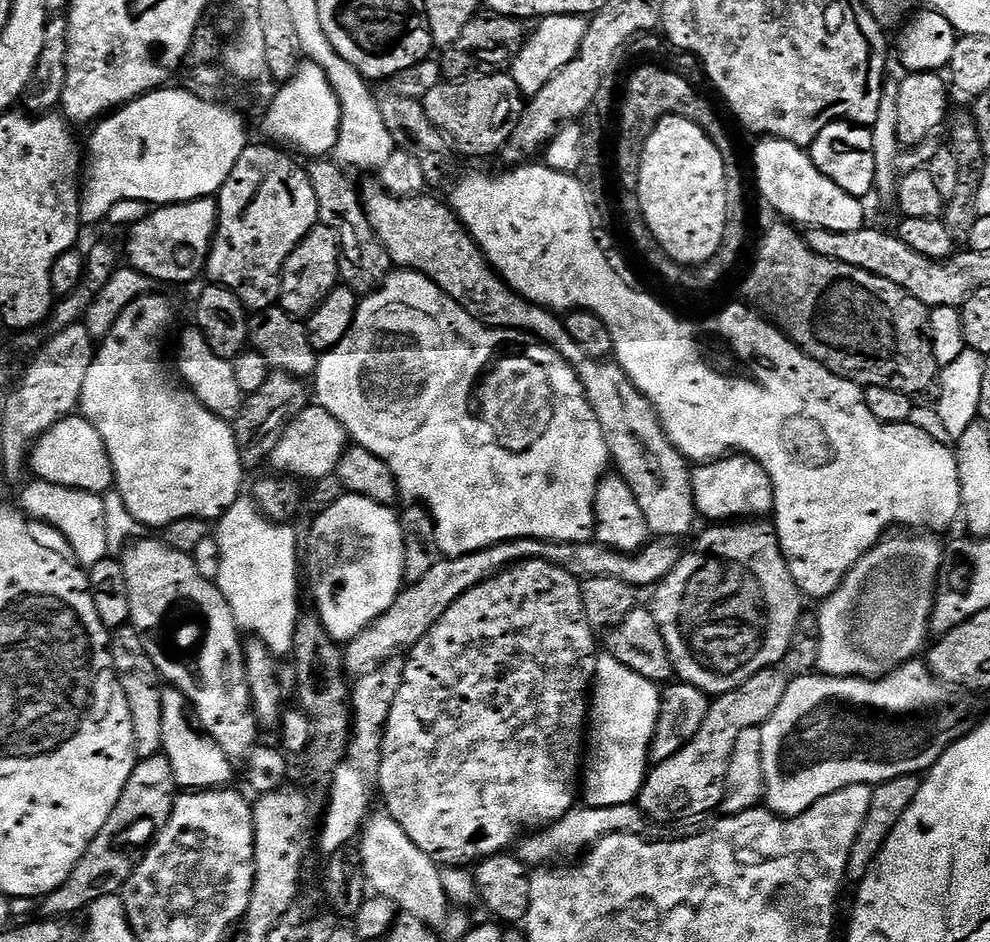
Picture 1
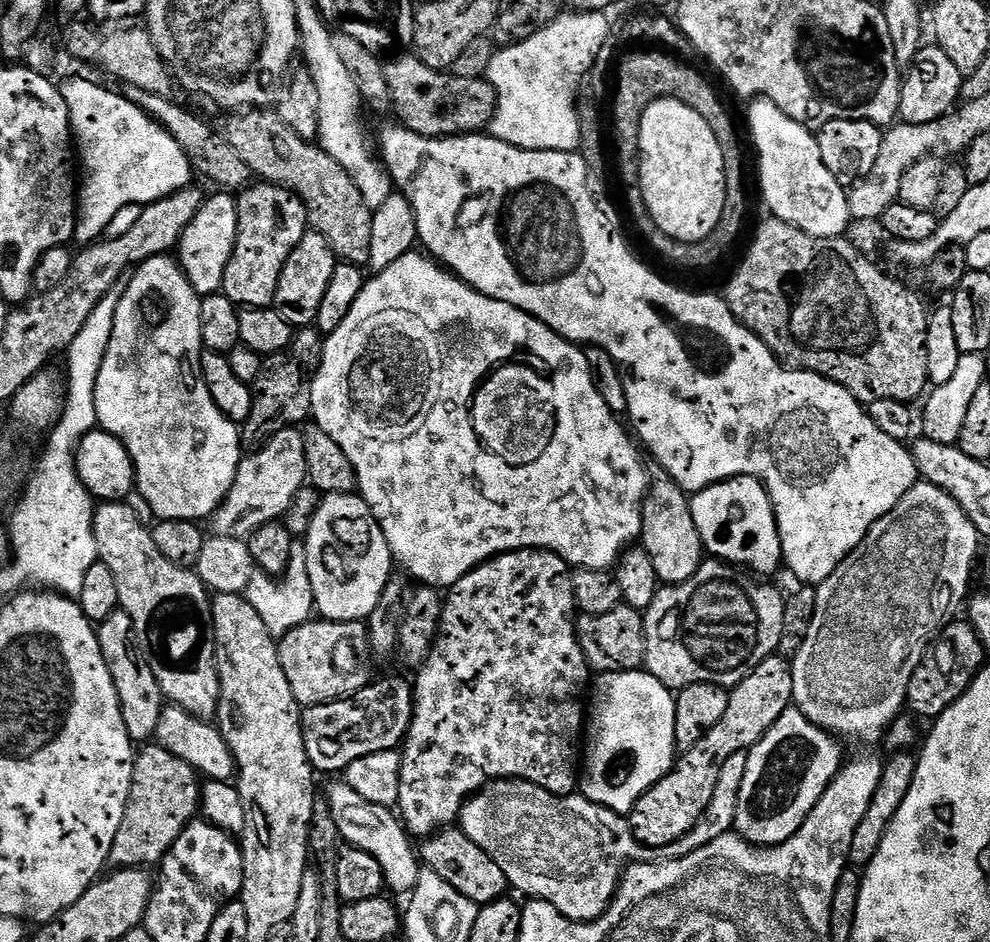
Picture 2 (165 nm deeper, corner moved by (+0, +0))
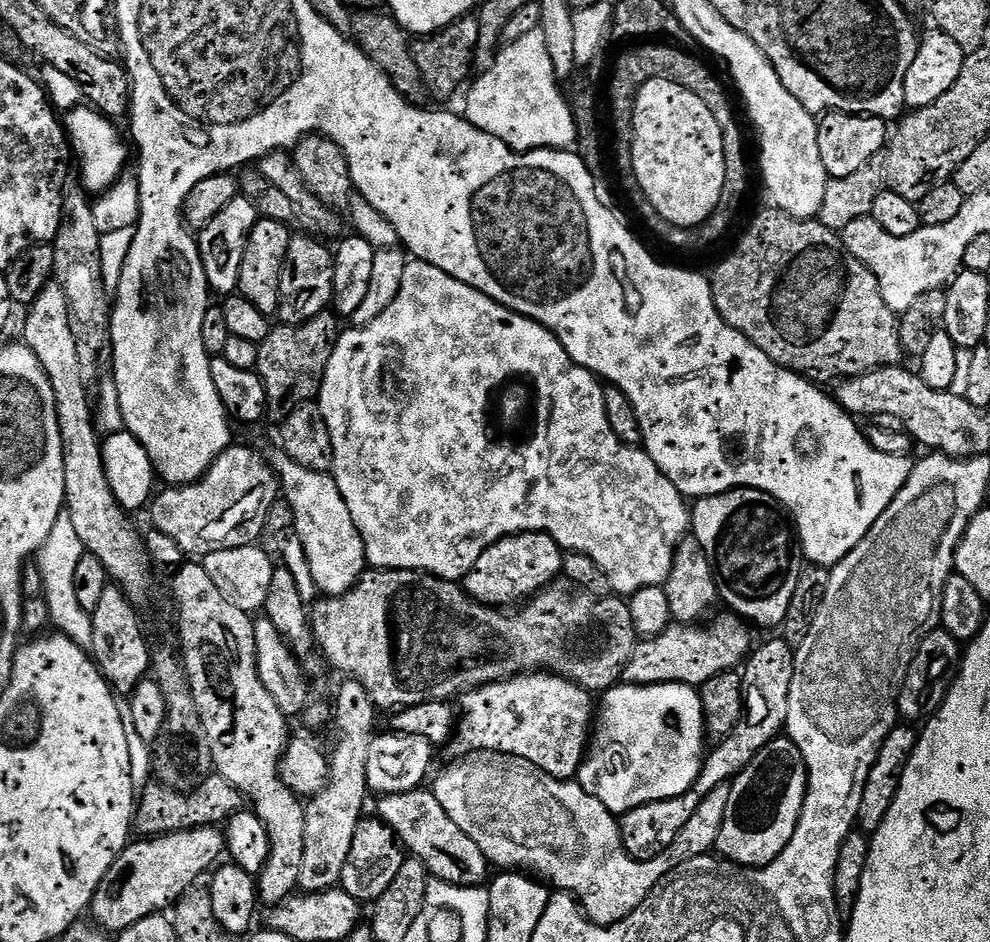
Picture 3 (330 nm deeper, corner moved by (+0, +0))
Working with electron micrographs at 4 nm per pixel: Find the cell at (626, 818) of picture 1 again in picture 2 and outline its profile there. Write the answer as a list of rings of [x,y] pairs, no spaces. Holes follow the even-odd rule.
[[[739,752],[738,754],[730,754],[730,758],[726,758],[726,763],[722,765],[722,774],[718,774],[718,786],[714,786],[714,798],[710,798],[710,806],[705,810],[704,817],[692,827],[689,832],[682,834],[682,838],[678,838],[674,842],[670,842],[667,848],[647,848],[645,844],[640,844],[634,838],[632,827],[628,825],[627,819],[619,812],[611,812],[610,809],[602,807],[601,804],[590,802],[583,794],[573,794],[570,796],[555,796],[550,790],[546,790],[542,786],[538,786],[529,780],[494,780],[484,785],[479,792],[468,797],[464,802],[464,809],[460,811],[458,827],[461,832],[465,832],[470,838],[470,842],[474,842],[478,846],[482,846],[482,850],[486,850],[486,854],[490,854],[490,858],[494,858],[494,862],[498,862],[498,867],[502,870],[502,874],[506,874],[509,885],[513,889],[517,888],[520,892],[525,892],[525,897],[534,900],[545,900],[550,902],[550,906],[554,906],[554,910],[558,910],[566,918],[571,920],[579,920],[581,922],[591,922],[597,920],[607,908],[612,904],[613,898],[616,896],[616,890],[620,886],[620,878],[624,875],[624,869],[629,864],[655,864],[661,860],[677,860],[686,854],[690,854],[694,850],[698,850],[702,846],[706,846],[710,842],[714,842],[714,838],[722,838],[729,835],[736,826],[736,811],[738,810],[738,790],[742,790],[742,778],[746,778],[746,762],[748,761],[748,752]]]

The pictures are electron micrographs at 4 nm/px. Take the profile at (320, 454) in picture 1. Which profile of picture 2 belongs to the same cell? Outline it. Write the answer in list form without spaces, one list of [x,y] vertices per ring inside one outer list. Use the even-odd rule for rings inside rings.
[[[296,426],[284,428],[278,434],[274,434],[274,438],[270,438],[264,443],[263,448],[255,449],[251,454],[245,455],[241,459],[234,478],[234,486],[230,486],[226,498],[210,517],[210,525],[212,524],[213,528],[211,531],[218,536],[247,538],[252,535],[254,530],[258,530],[258,526],[268,524],[272,520],[280,520],[290,506],[290,502],[294,502],[294,494],[298,494],[298,490],[305,487],[307,478],[308,467],[306,466],[304,433]]]

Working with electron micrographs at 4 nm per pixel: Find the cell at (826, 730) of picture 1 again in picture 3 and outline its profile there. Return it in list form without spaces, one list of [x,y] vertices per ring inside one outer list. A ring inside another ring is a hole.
[[[781,734],[771,740],[765,748],[739,772],[731,781],[730,802],[726,805],[726,818],[722,822],[720,837],[716,839],[715,851],[729,864],[739,864],[741,868],[765,868],[790,842],[802,814],[804,796],[808,792],[808,767],[804,765],[798,746]]]

